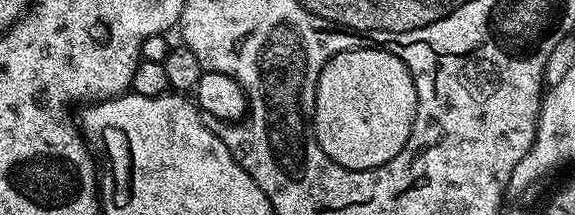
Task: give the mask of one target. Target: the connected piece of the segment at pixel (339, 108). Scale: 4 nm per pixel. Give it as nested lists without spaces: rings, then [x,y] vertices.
[[[354,47],[332,57],[315,90],[315,136],[337,165],[368,171],[401,153],[417,122],[417,89],[405,61],[376,47]]]

